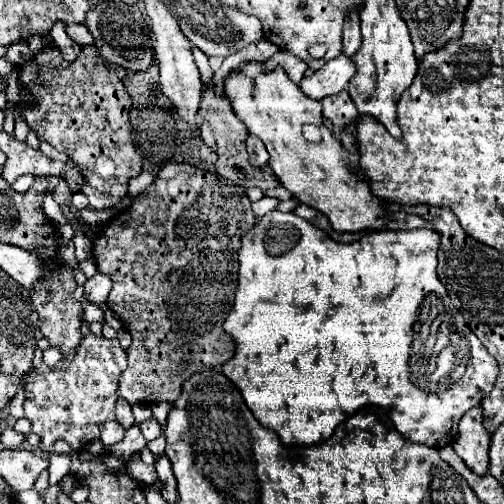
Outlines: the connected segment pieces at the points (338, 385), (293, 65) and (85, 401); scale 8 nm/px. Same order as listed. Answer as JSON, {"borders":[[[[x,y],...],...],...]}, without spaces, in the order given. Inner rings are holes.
{"borders":[[[[274,210],[266,216],[262,216],[254,228],[246,234],[246,238],[240,242],[238,252],[238,290],[234,296],[234,306],[224,322],[224,330],[234,338],[236,342],[236,354],[232,360],[228,360],[222,366],[222,372],[238,386],[242,392],[248,408],[256,414],[258,422],[266,428],[272,428],[280,434],[280,440],[284,444],[322,444],[332,436],[338,424],[348,420],[354,412],[360,408],[374,404],[388,412],[390,420],[394,422],[396,430],[404,434],[412,442],[428,444],[432,448],[442,448],[448,444],[454,444],[458,422],[460,418],[472,408],[482,402],[482,398],[492,390],[494,384],[494,358],[488,354],[488,350],[482,346],[482,342],[476,338],[476,334],[468,328],[464,316],[460,310],[452,304],[444,284],[440,282],[436,274],[436,252],[440,246],[440,232],[430,228],[416,228],[416,230],[378,230],[366,234],[362,240],[340,244],[328,238],[322,230],[314,228],[304,218],[296,216],[294,212],[280,212]],[[422,342],[422,358],[414,358],[412,350],[414,344]]],[[[284,50],[276,52],[268,60],[268,70],[276,68],[276,66],[282,66],[288,72],[288,76],[290,76],[290,80],[294,84],[300,84],[300,80],[304,78],[304,72],[308,70],[308,66],[304,64],[304,60],[300,60],[298,56],[292,56],[292,52],[284,52]]],[[[88,334],[78,346],[78,354],[68,364],[48,368],[42,362],[40,350],[34,356],[34,370],[26,386],[24,416],[32,422],[32,432],[40,436],[40,450],[50,452],[56,440],[66,440],[80,450],[92,440],[100,438],[100,424],[114,418],[114,404],[118,398],[118,378],[126,370],[126,352],[118,340]]]]}

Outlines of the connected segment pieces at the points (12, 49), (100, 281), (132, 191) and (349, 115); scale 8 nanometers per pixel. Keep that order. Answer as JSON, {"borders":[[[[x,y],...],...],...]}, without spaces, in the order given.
{"borders":[[[[18,40],[18,42],[12,42],[10,46],[6,46],[6,58],[10,62],[16,62],[16,64],[22,64],[24,60],[32,58],[32,52],[28,48],[28,42]]],[[[96,274],[90,280],[86,280],[86,284],[84,284],[84,300],[92,302],[96,306],[104,306],[110,288],[112,288],[110,278],[104,274]]],[[[143,171],[142,174],[138,174],[138,176],[134,176],[128,184],[128,194],[130,196],[138,196],[138,194],[142,194],[150,184],[152,184],[152,180],[154,180],[154,174],[150,174],[150,172]]],[[[346,90],[338,92],[336,96],[324,98],[322,106],[324,106],[322,114],[324,114],[324,118],[332,120],[336,136],[344,130],[344,126],[348,126],[354,132],[354,122],[358,118],[358,112],[356,112],[356,106],[352,104],[352,98]]]]}

